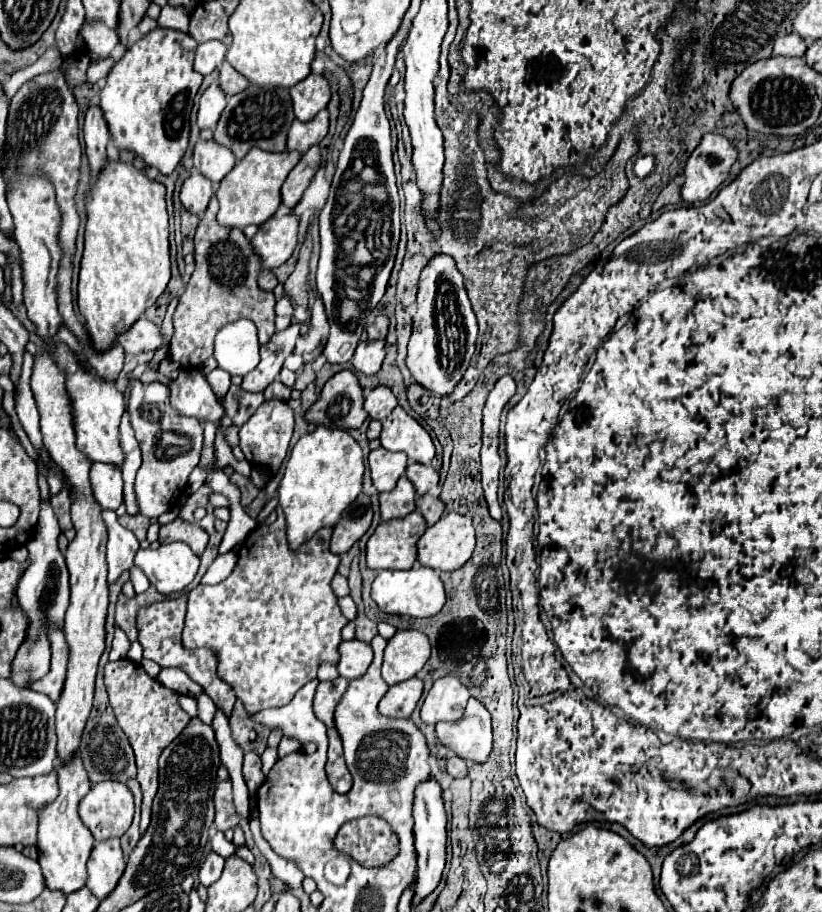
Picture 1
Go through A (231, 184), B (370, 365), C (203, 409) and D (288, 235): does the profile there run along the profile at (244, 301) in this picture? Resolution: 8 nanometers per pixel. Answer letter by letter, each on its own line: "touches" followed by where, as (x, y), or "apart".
A: touches (219, 222)
B: apart
C: touches (190, 368)
D: touches (254, 254)

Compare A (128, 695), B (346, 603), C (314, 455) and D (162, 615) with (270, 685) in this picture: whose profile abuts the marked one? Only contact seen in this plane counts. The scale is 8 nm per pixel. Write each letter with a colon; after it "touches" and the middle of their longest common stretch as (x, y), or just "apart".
A: apart
B: touches (342, 611)
C: touches (286, 531)
D: touches (205, 647)

